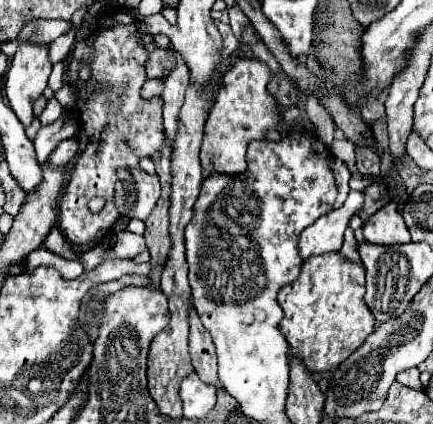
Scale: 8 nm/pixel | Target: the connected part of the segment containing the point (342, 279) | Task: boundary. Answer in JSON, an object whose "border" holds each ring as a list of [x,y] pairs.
{"border":[[[343,253],[313,255],[303,261],[299,277],[281,287],[277,301],[283,309],[281,331],[289,341],[289,357],[299,359],[307,371],[329,371],[341,365],[363,345],[373,331],[373,315],[363,301],[365,267],[349,261]]]}

